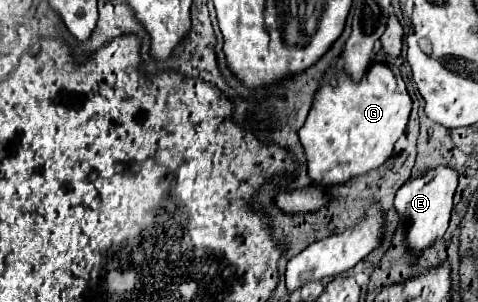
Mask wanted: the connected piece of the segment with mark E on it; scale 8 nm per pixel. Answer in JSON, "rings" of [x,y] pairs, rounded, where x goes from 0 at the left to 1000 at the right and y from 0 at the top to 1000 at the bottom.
{"rings":[[[914,550],[910,563],[897,563],[893,576],[877,583],[872,596],[847,603],[835,623],[835,636],[826,649],[826,695],[851,742],[847,801],[851,801],[856,881],[872,881],[881,841],[889,828],[897,828],[935,768],[952,623],[956,623],[956,570],[935,550]]]}

